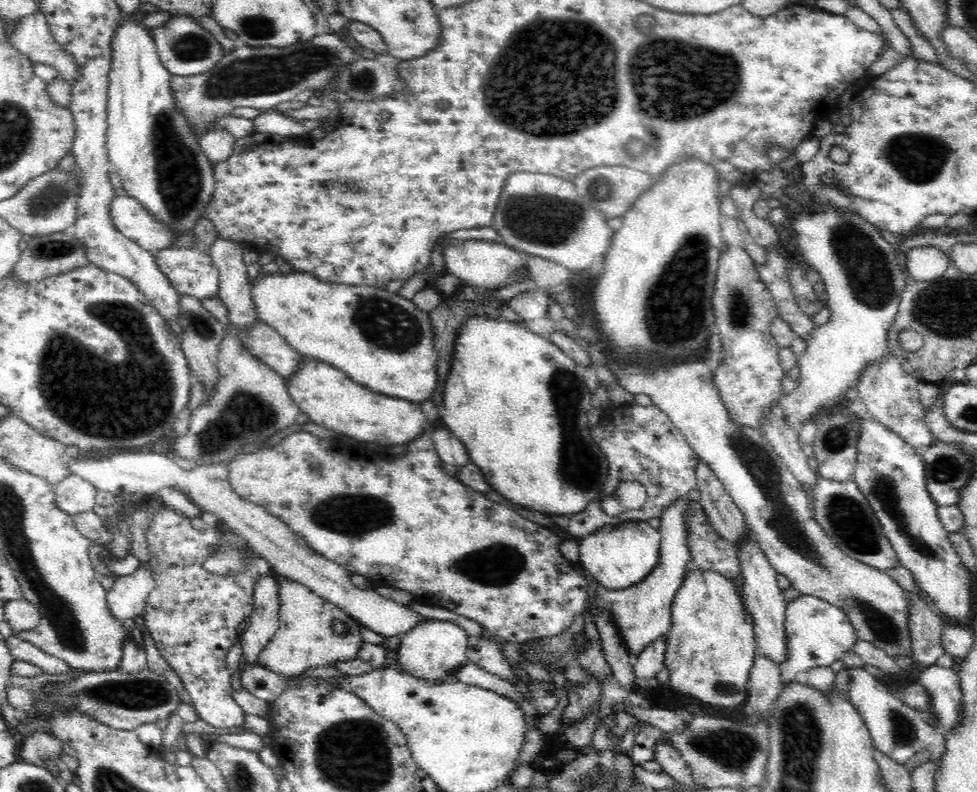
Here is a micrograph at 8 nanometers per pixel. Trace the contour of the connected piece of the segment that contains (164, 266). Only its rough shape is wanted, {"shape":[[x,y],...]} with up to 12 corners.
{"shape":[[168,247],[154,254],[178,292],[218,295],[218,269],[205,251]]}

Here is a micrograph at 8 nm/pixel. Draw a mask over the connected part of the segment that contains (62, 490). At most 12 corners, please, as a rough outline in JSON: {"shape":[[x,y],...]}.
{"shape":[[76,474],[55,484],[58,508],[72,516],[97,506],[97,489]]}

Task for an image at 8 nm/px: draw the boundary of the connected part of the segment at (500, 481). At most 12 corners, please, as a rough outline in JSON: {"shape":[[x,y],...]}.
{"shape":[[504,318],[459,326],[439,417],[546,516],[605,494],[583,370]]}

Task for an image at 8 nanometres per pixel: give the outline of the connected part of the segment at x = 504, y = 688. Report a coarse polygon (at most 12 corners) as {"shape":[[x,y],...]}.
{"shape":[[471,660],[457,666],[452,680],[493,690],[526,701],[512,683],[476,666]]}

